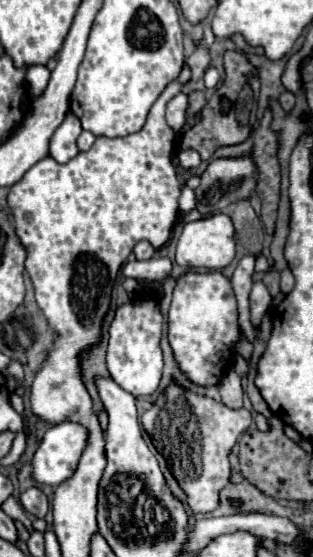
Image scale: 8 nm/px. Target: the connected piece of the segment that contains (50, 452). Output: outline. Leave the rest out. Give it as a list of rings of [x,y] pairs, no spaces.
[[[62,422],[52,426],[34,454],[34,478],[40,484],[58,486],[72,476],[76,464],[88,444],[88,428],[76,422]]]

